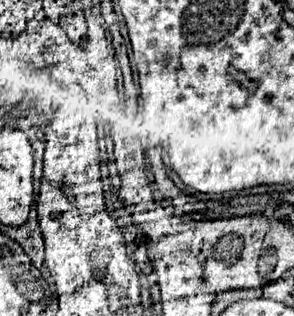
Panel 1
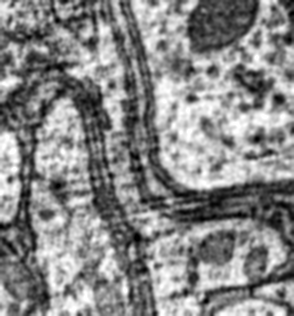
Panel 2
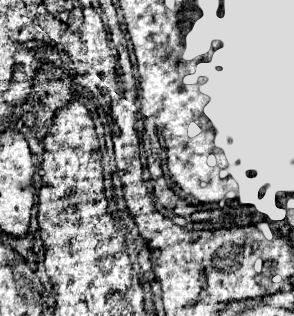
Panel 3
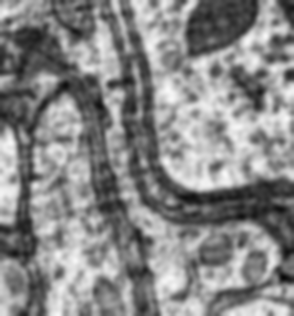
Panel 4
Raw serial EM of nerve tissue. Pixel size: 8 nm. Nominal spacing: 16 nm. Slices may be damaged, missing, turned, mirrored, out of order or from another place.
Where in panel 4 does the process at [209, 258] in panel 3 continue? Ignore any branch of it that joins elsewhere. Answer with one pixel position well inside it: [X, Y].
[192, 264]

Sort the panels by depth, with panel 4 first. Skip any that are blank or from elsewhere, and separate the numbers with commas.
4, 3, 2, 1

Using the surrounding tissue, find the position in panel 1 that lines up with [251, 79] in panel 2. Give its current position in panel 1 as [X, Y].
[241, 77]

